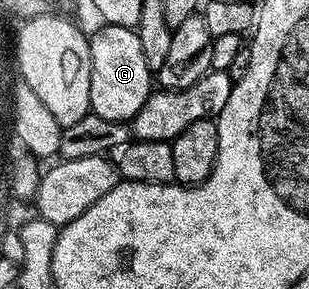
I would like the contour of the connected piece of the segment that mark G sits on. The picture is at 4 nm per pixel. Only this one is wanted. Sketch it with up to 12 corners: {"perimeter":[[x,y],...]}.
{"perimeter":[[132,27],[92,32],[90,112],[131,121],[155,79]]}

